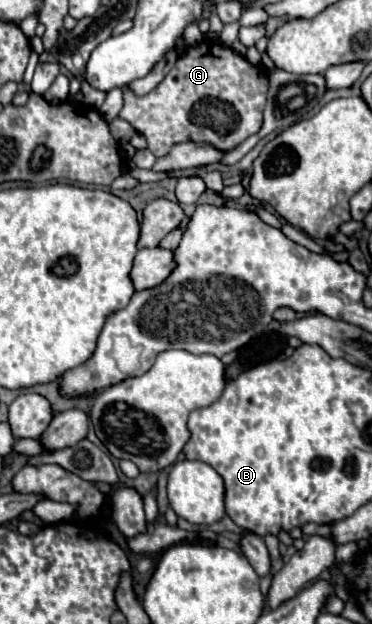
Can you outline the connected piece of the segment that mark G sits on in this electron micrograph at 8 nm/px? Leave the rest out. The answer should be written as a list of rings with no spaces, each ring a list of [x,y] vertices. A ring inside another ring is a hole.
[[[202,41],[190,47],[176,61],[172,71],[164,77],[164,81],[148,95],[136,97],[132,95],[130,89],[124,89],[124,107],[118,117],[128,121],[140,135],[146,137],[148,149],[156,157],[166,155],[172,145],[184,143],[184,141],[208,143],[214,149],[228,153],[228,151],[234,151],[246,137],[260,131],[266,93],[268,93],[268,77],[260,69],[252,67],[244,57],[240,57],[228,47],[222,47],[220,43]]]

